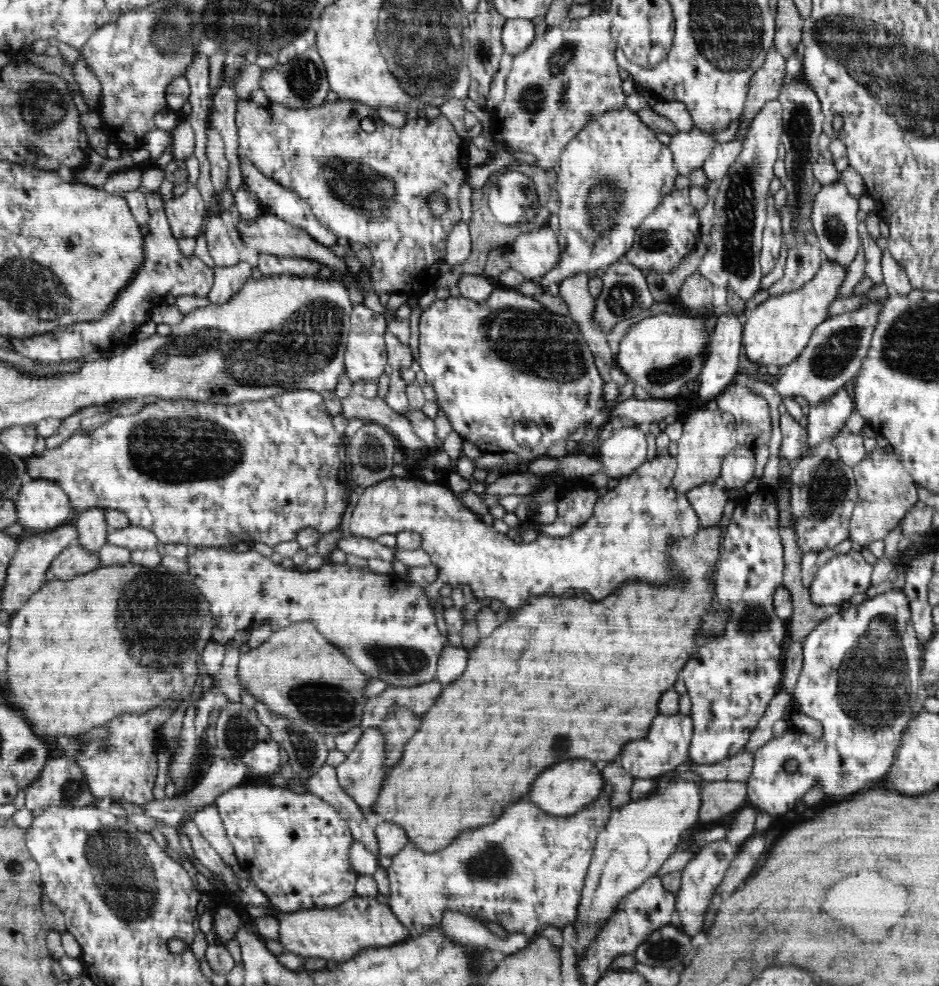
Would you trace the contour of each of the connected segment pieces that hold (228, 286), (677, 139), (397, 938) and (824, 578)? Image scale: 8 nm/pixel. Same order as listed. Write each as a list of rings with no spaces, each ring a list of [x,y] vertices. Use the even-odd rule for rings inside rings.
[[[240,262],[236,266],[214,267],[214,282],[212,290],[208,292],[211,304],[221,305],[228,302],[246,281],[252,279],[252,264]]]
[[[693,127],[688,132],[678,131],[670,142],[674,167],[680,176],[688,176],[695,168],[700,168],[709,160],[717,146],[716,134]]]
[[[356,894],[334,908],[301,909],[293,913],[281,913],[277,919],[278,941],[285,951],[303,958],[324,958],[337,963],[352,960],[364,948],[400,944],[411,936],[388,904],[380,904],[376,897],[360,897]]]
[[[859,549],[836,554],[824,565],[818,566],[818,572],[809,587],[812,602],[818,606],[840,605],[850,601],[854,594],[866,593],[872,586],[872,569],[873,566],[866,562]]]

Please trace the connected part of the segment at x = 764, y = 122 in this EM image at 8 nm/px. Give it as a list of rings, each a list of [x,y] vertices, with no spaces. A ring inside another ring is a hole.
[[[768,101],[756,113],[743,145],[742,153],[730,166],[728,173],[717,182],[718,193],[714,203],[714,220],[711,226],[712,245],[696,273],[713,286],[734,291],[743,301],[752,301],[760,288],[763,272],[761,253],[762,234],[766,226],[770,184],[775,177],[774,164],[778,160],[783,134],[783,113],[781,103]]]

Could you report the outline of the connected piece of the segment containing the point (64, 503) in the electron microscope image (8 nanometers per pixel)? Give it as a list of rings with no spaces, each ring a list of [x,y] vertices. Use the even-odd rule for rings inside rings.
[[[31,479],[30,482],[23,484],[16,492],[14,506],[18,513],[18,522],[16,523],[21,524],[24,528],[20,539],[34,533],[51,531],[57,526],[64,525],[75,516],[74,510],[70,506],[70,499],[64,489],[58,483],[48,479]]]

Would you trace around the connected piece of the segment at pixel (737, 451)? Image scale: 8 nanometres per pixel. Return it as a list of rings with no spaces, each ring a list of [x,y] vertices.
[[[736,445],[724,459],[719,478],[726,483],[724,492],[738,487],[744,487],[754,478],[754,466],[756,466],[756,452],[750,445]]]

